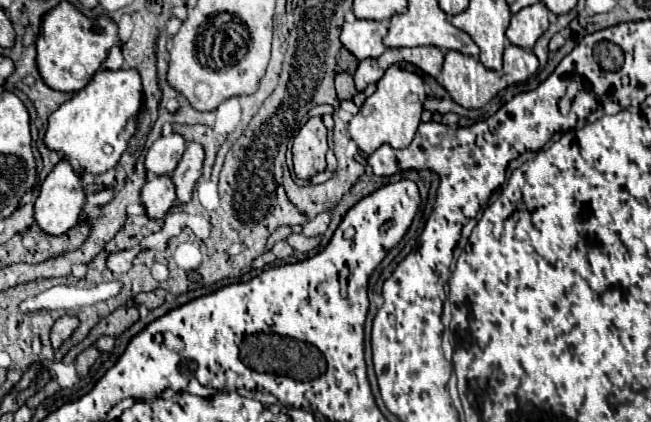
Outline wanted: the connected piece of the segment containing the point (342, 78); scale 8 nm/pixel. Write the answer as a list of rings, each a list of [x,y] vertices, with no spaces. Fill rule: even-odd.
[[[348,72],[336,74],[336,94],[338,94],[338,100],[352,100],[356,96],[354,80]]]

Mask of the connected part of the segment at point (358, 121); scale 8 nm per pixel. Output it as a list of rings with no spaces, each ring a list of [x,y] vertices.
[[[392,66],[376,84],[376,92],[362,104],[360,112],[350,120],[350,138],[364,154],[376,152],[382,144],[388,144],[392,148],[406,148],[418,130],[424,100],[426,98],[422,78],[414,72],[406,72],[398,66]]]

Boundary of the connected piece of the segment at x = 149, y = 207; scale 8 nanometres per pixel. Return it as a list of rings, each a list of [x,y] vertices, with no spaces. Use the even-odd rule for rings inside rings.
[[[150,176],[142,188],[142,204],[150,218],[164,218],[176,204],[176,186],[170,176]]]

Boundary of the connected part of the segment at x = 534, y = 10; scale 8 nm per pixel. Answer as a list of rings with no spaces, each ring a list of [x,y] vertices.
[[[538,2],[512,16],[512,22],[506,30],[510,44],[530,50],[536,40],[548,30],[548,8]]]

